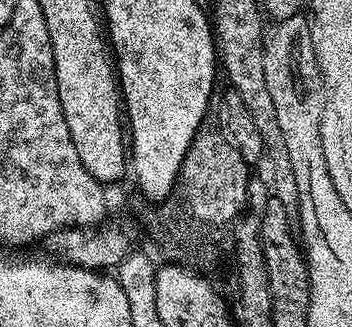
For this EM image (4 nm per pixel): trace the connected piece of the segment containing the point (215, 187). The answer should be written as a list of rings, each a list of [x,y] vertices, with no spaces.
[[[201,131],[193,141],[196,148],[187,150],[168,197],[153,206],[143,195],[136,194],[131,197],[130,206],[162,254],[163,261],[203,270],[233,251],[235,231],[232,225],[245,210],[250,166],[217,131]]]

